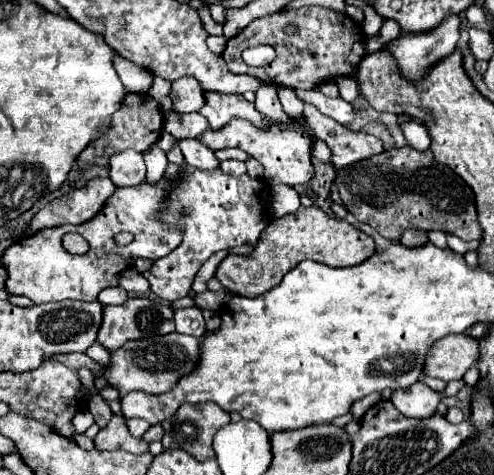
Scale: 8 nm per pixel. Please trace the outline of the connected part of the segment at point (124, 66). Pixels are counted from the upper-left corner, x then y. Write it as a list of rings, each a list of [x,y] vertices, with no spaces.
[[[117,54],[113,58],[113,64],[115,64],[115,70],[117,70],[125,88],[129,88],[135,94],[137,92],[143,92],[143,94],[149,92],[151,82],[153,82],[153,74],[147,68],[141,68],[141,66],[137,66],[137,64],[133,64],[133,62],[117,56]]]

